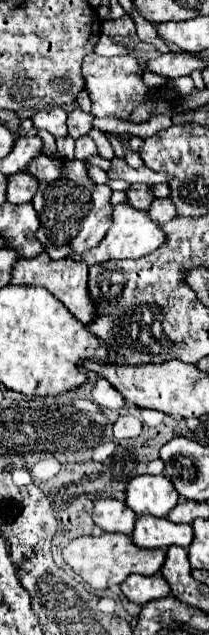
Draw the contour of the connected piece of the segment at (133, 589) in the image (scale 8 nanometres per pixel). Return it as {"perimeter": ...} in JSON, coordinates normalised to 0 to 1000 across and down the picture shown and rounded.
{"perimeter":[[[627,904],[608,913],[579,920],[579,932],[598,942],[636,951],[703,951],[713,945],[751,945],[770,939],[809,939],[809,920],[770,904],[742,907],[675,907],[675,904]]]}

